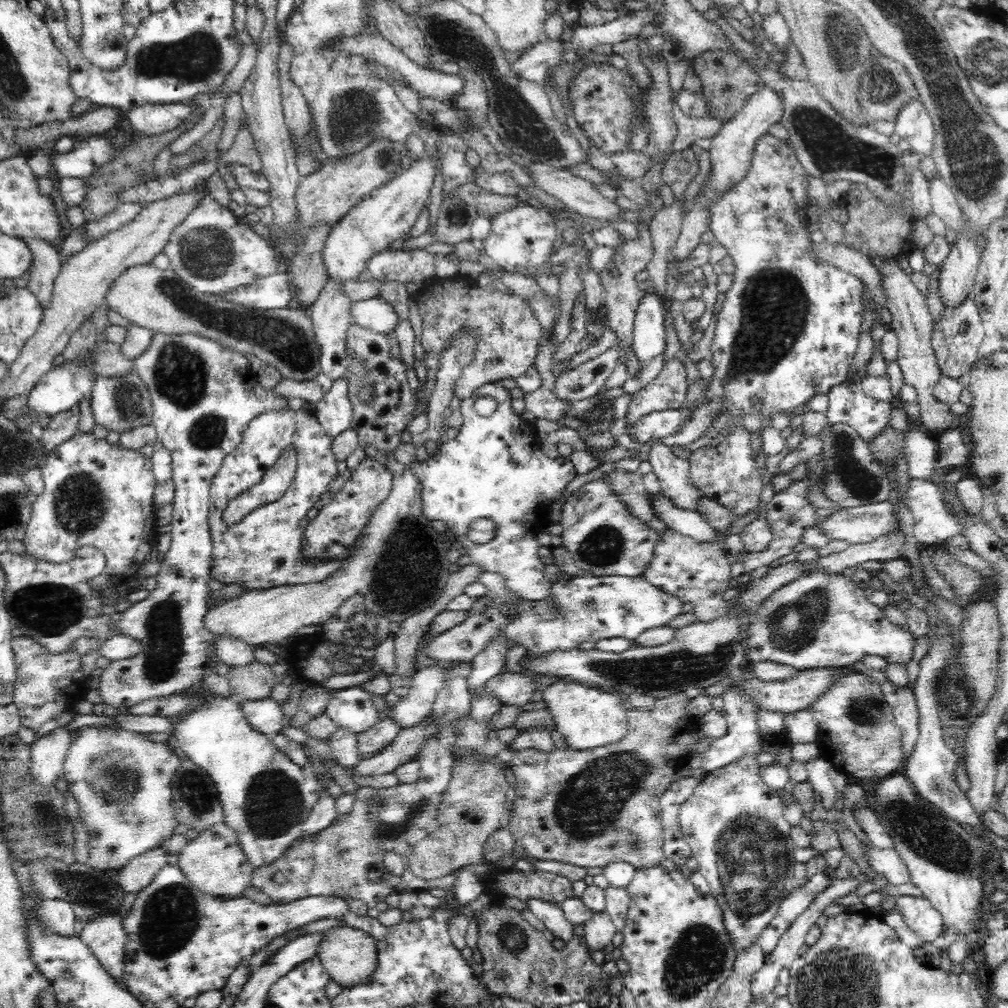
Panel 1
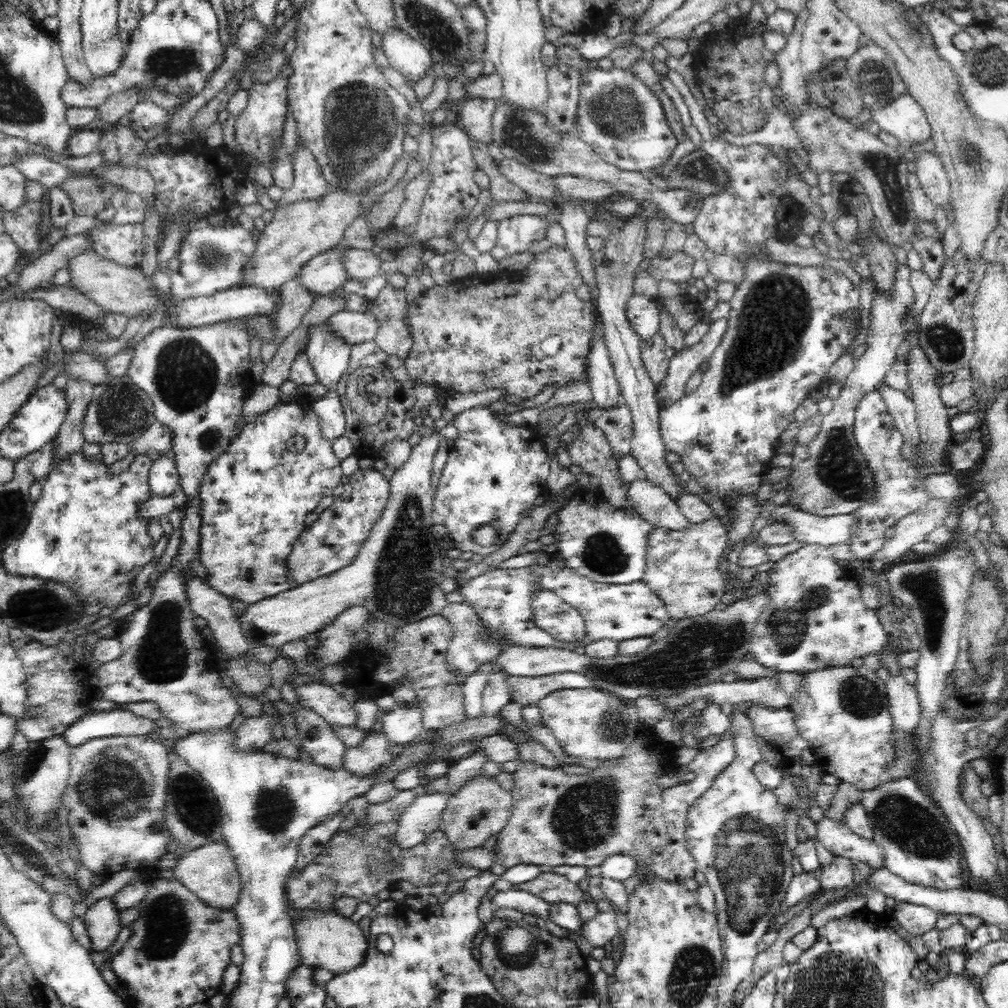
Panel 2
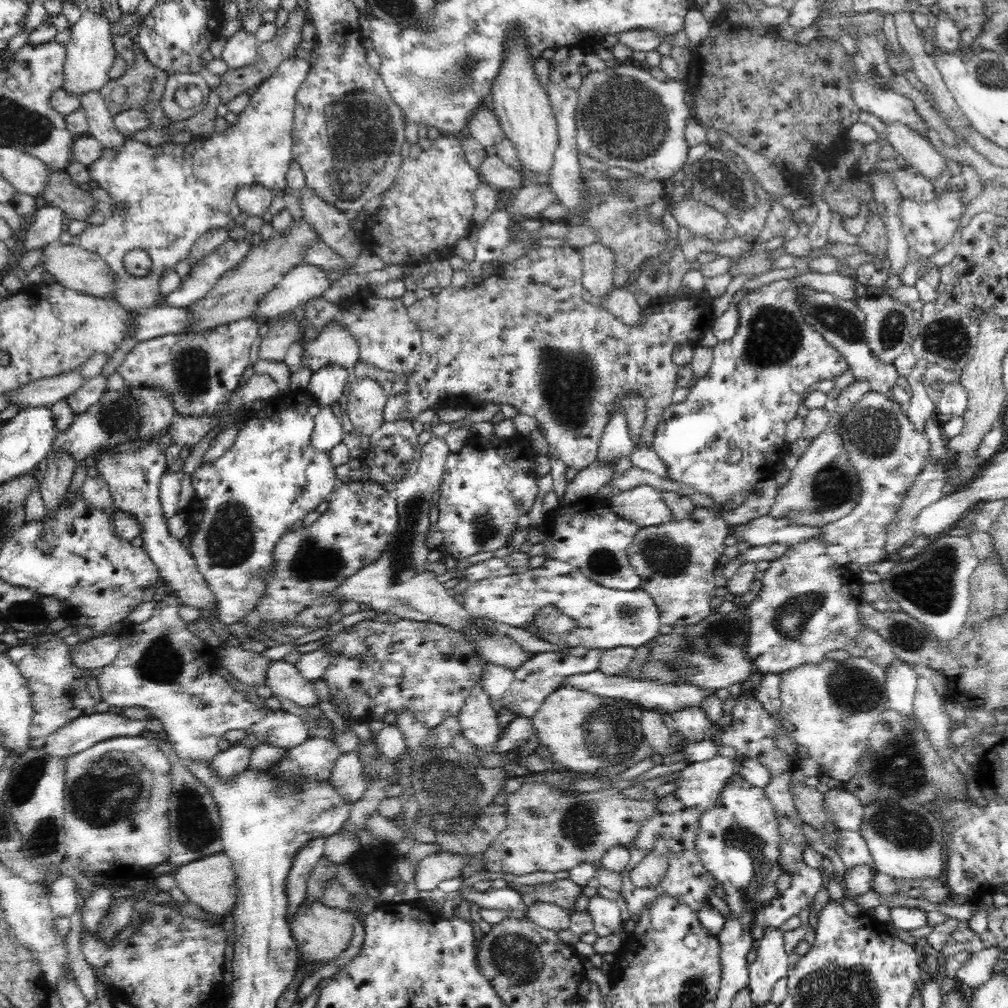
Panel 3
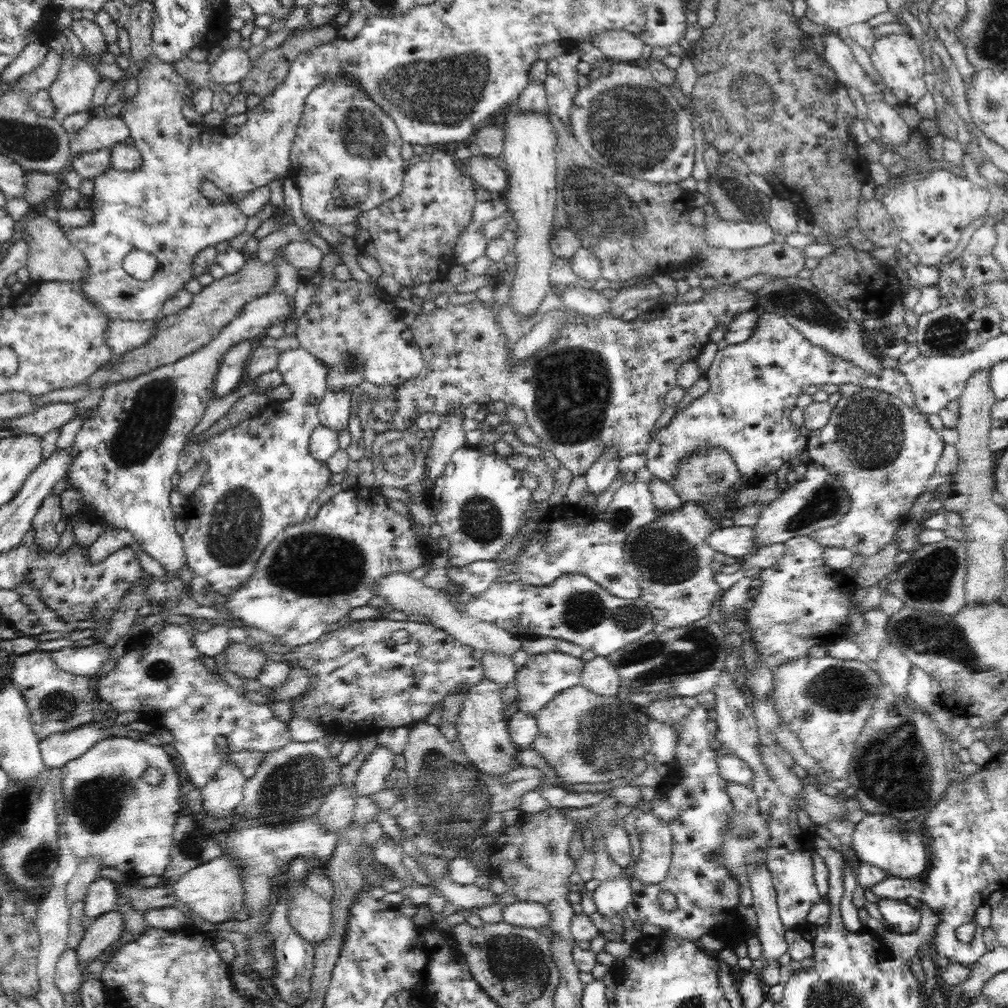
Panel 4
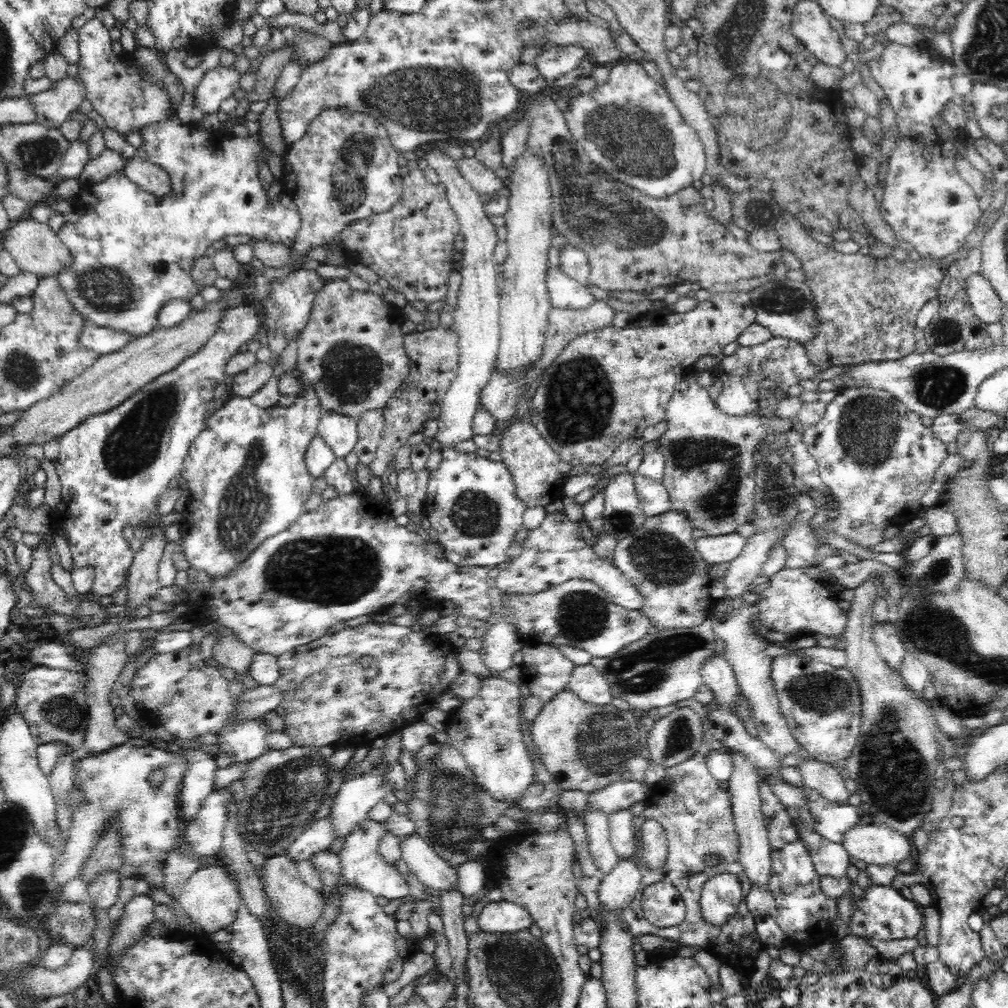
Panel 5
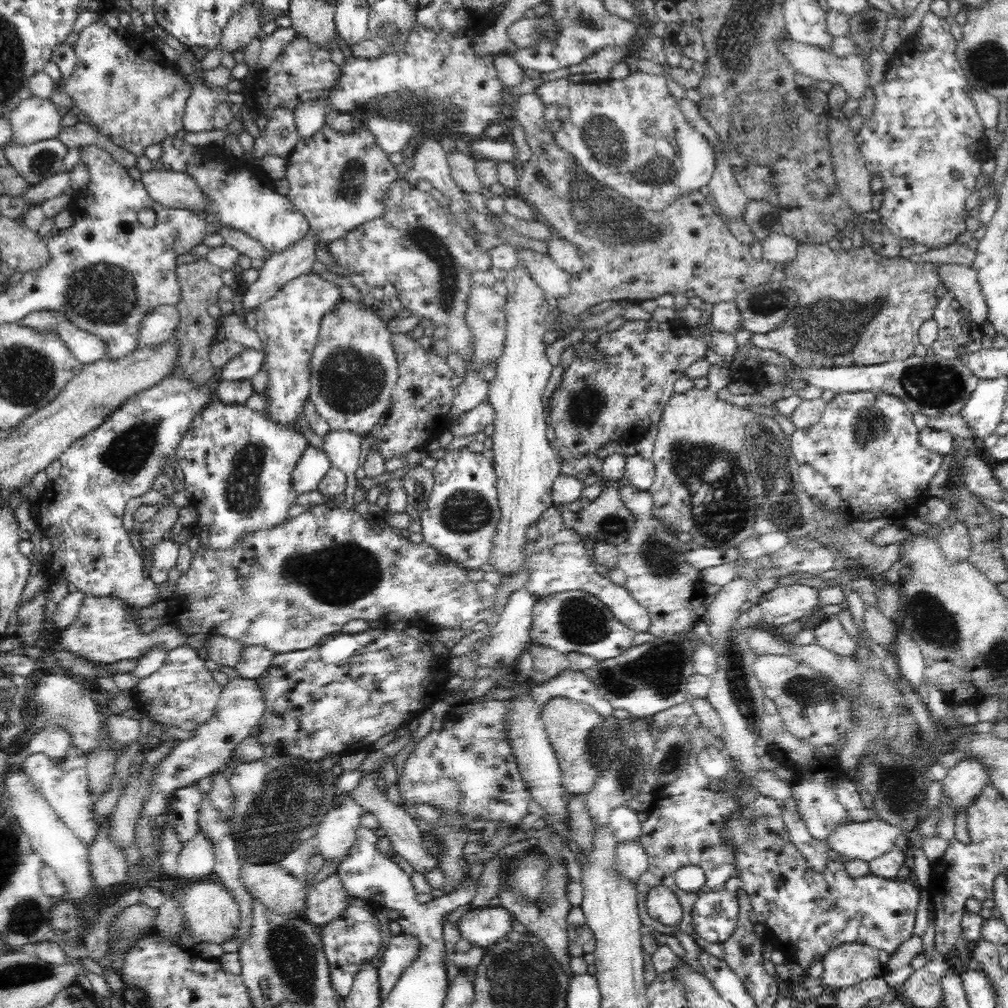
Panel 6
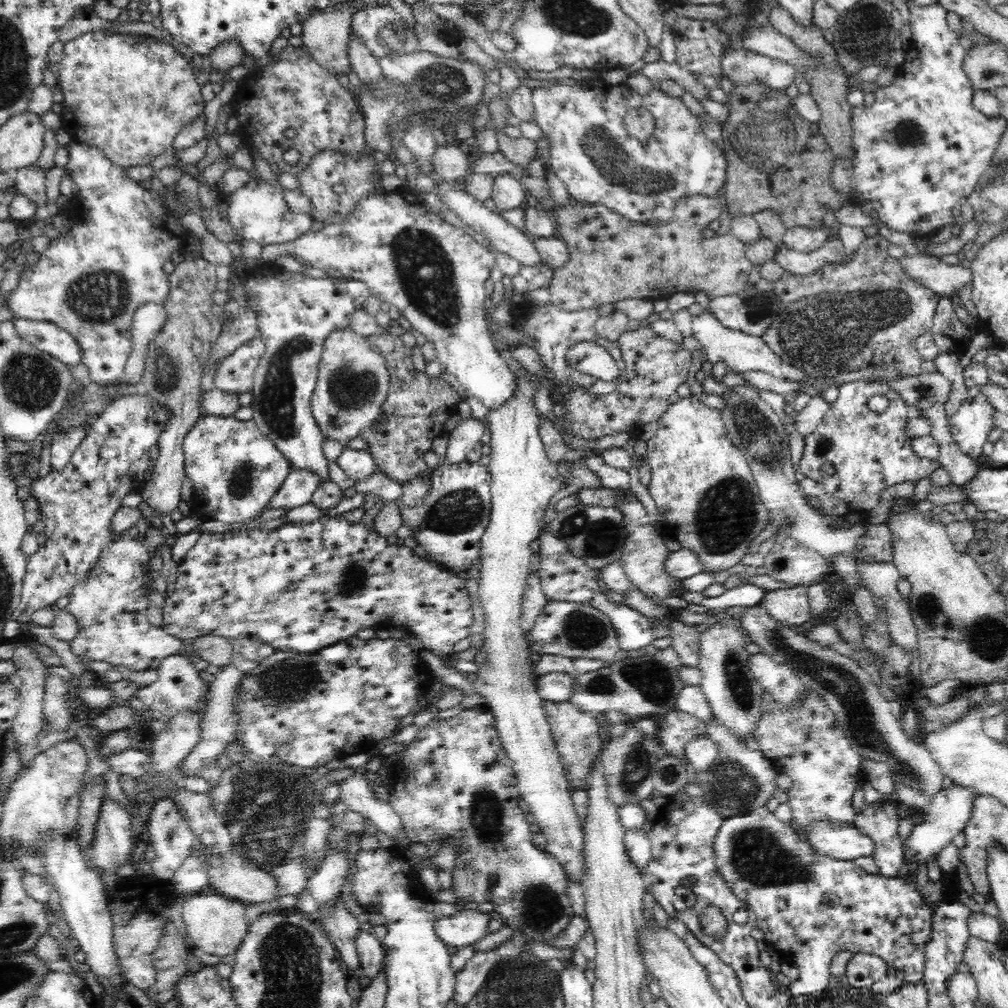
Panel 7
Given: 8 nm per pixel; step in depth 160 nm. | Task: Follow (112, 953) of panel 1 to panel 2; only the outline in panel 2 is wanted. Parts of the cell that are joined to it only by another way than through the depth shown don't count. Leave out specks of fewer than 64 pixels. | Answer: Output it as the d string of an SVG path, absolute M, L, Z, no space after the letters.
M100 898L81 910L86 931L92 941L91 952L109 949L122 928L116 903L112 898Z

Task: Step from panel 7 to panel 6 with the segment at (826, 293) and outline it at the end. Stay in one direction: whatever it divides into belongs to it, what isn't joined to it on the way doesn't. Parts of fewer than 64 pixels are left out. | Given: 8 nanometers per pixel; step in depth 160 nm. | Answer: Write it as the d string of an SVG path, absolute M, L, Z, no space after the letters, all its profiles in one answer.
M798 242L795 257L783 271L785 279L782 285L790 287L798 295L798 302L779 328L766 334L752 334L748 343L775 350L802 369L869 367L909 359L919 344L921 324L933 316L936 304L947 291L938 275L938 263L914 263L902 256L882 257L864 243L860 248L836 251L827 243Z

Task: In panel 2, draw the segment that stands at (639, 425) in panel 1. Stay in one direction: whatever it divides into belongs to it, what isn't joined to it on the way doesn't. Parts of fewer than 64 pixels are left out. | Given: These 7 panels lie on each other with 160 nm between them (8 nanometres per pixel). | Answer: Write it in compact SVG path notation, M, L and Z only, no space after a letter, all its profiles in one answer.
M669 70L667 78L674 84L676 90L678 90L685 100L692 119L692 126L696 127L701 134L701 150L706 151L706 153L718 162L727 172L728 178L730 179L728 188L726 188L722 194L708 196L708 198L703 200L702 209L693 222L693 225L696 226L695 233L702 238L706 244L706 248L714 251L716 255L725 254L726 256L737 256L737 258L741 258L739 262L743 264L745 275L743 278L744 281L740 281L737 284L736 290L729 300L730 311L727 316L729 319L728 330L726 330L722 342L718 343L718 346L708 359L708 367L700 385L696 390L690 392L690 394L683 396L682 399L674 401L674 404L669 404L659 410L659 430L661 432L662 442L666 447L666 452L682 454L682 462L686 464L684 470L688 470L692 476L696 476L696 480L698 480L698 484L700 484L702 488L706 488L708 492L712 492L712 494L716 494L716 496L720 496L720 498L730 496L728 499L732 499L734 495L756 494L762 483L761 476L764 475L769 468L772 468L770 460L774 456L773 450L781 444L780 434L784 432L788 424L795 420L793 416L794 410L798 408L798 405L802 403L804 399L810 397L810 394L818 388L819 383L826 380L826 372L828 372L830 366L832 366L832 364L844 354L846 348L854 342L857 328L855 328L852 321L842 319L840 316L842 316L844 312L848 312L848 310L853 310L853 312L858 310L860 306L860 302L858 301L860 298L860 289L858 289L858 286L852 284L844 273L840 270L836 270L836 267L831 267L827 264L822 267L815 267L780 263L778 261L772 261L766 253L760 251L762 244L764 244L766 240L770 240L770 238L786 240L788 236L797 236L799 234L798 222L800 222L800 219L805 215L805 212L802 211L801 205L794 200L794 198L786 196L786 192L784 192L782 186L780 186L780 181L788 180L788 177L791 176L791 172L788 171L788 165L786 166L782 158L776 155L768 145L751 144L750 146L742 147L722 141L718 138L716 131L704 116L703 108L698 105L693 95L694 90L690 89L684 77L674 70Z

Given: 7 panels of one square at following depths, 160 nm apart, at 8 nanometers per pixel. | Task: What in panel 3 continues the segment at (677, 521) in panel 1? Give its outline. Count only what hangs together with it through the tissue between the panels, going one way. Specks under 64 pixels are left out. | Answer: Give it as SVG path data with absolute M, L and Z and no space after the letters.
M644 485L624 490L616 493L607 502L614 513L630 522L635 522L641 528L659 526L675 520L672 511L662 499L662 491L652 486Z

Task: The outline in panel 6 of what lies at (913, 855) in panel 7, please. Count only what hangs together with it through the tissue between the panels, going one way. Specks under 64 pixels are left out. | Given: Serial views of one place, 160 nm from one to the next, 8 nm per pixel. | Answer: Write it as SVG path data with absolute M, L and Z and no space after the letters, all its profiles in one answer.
M964 759L951 768L943 780L942 790L949 796L950 810L956 816L968 806L987 785L986 767L978 759Z

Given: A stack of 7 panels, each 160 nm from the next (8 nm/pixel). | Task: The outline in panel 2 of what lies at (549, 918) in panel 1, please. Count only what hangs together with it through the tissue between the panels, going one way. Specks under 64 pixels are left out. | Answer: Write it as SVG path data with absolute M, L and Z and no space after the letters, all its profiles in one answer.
M513 888L507 891L498 891L493 896L492 903L496 908L514 908L514 910L539 916L544 920L547 919L552 906L551 903L539 899L536 895Z

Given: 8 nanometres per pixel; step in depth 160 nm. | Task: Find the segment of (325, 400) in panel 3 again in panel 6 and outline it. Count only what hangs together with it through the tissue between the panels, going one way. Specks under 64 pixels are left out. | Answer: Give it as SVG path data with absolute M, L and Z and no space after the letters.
M330 429L324 436L323 449L331 460L331 466L346 473L348 484L344 490L345 501L337 503L335 507L353 507L353 495L356 491L355 472L358 468L358 458L360 458L360 446L362 446L362 435L352 431L335 431Z

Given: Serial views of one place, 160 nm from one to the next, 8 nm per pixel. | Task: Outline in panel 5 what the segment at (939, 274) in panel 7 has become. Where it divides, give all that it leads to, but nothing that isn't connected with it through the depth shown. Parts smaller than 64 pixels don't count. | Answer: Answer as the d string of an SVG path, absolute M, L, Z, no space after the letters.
M970 274L966 278L966 293L968 300L978 316L987 325L994 324L1002 318L1002 303L994 292L994 287L978 274Z

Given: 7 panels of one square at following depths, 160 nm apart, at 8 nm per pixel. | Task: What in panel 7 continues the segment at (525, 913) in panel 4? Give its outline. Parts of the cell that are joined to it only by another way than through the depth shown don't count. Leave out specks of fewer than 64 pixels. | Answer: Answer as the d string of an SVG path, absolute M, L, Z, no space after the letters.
M463 909L454 916L434 920L434 932L445 945L456 949L474 944L488 934L490 914L478 909Z

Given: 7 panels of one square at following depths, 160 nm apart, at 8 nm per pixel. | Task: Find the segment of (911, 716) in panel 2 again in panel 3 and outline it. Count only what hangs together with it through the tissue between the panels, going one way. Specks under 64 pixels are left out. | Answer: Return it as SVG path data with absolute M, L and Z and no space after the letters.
M894 658L885 668L885 689L889 700L888 708L903 714L914 715L917 674L908 663Z

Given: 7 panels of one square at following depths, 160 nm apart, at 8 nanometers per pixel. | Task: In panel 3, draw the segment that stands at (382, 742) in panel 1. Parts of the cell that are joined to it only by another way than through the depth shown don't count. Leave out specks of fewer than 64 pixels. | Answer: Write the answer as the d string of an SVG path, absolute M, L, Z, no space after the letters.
M357 751L341 753L334 765L330 783L350 804L354 804L362 798L367 782L364 779L362 762Z

